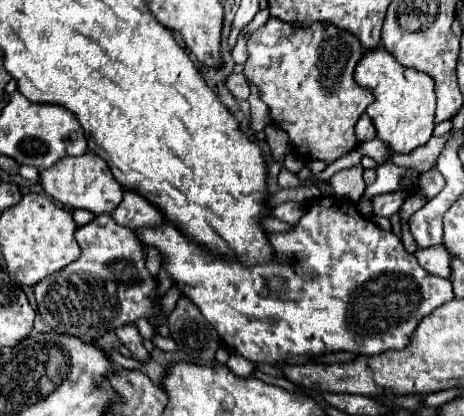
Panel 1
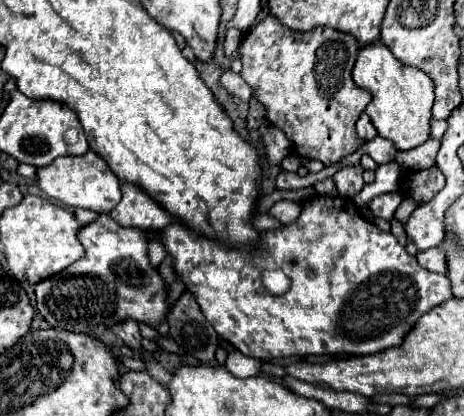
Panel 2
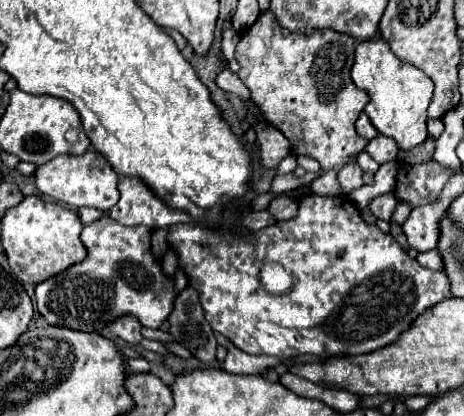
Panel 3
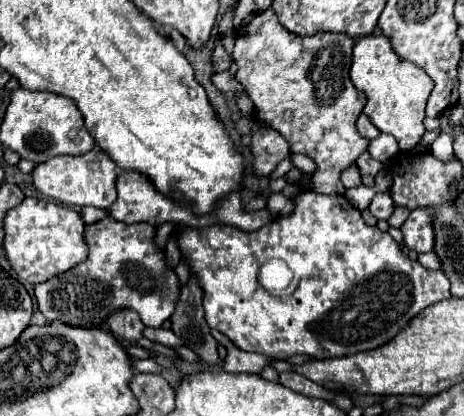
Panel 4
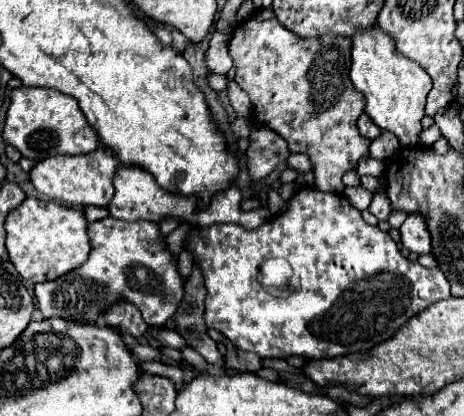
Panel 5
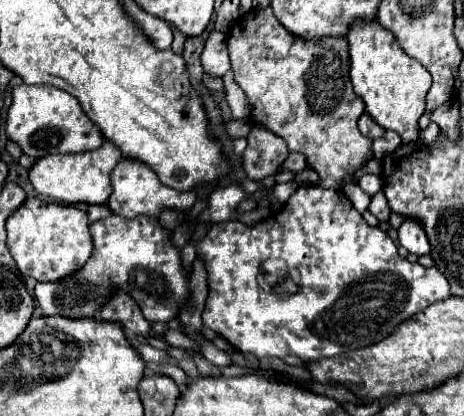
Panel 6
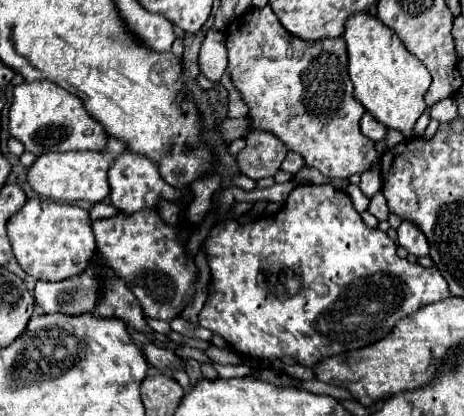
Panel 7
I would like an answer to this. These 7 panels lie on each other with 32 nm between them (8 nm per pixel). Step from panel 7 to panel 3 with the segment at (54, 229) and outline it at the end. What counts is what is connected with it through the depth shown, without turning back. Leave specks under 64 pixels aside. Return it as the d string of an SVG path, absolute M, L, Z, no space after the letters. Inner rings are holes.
M26 196L18 206L10 208L2 220L2 248L10 268L20 282L38 284L86 258L86 246L80 240L82 222L78 212L38 196Z

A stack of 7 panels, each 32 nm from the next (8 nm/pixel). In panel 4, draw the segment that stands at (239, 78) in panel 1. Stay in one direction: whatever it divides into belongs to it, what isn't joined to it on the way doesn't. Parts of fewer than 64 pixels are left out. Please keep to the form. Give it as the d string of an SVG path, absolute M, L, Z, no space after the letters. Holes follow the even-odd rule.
M216 72L214 76L212 76L212 84L218 88L218 90L222 90L222 92L232 92L232 90L242 90L242 86L236 82L236 78L234 76L230 76L230 72Z

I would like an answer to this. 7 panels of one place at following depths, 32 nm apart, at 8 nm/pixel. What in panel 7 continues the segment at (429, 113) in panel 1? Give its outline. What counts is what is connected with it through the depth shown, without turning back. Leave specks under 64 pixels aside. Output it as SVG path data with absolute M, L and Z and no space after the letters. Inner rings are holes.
M372 12L352 14L344 24L342 38L346 46L352 46L348 50L348 74L354 84L354 98L378 122L404 132L406 138L412 138L414 122L426 110L424 92L432 82L426 66L416 56L412 56L404 48L400 36L382 24Z

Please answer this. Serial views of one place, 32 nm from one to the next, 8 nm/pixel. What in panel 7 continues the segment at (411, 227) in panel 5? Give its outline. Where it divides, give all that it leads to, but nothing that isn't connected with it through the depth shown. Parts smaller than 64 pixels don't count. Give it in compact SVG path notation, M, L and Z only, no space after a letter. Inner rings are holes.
M408 222L400 224L400 228L398 228L398 244L404 246L410 254L414 254L418 258L428 254L428 242L422 236L420 228L416 228L414 224L408 224Z

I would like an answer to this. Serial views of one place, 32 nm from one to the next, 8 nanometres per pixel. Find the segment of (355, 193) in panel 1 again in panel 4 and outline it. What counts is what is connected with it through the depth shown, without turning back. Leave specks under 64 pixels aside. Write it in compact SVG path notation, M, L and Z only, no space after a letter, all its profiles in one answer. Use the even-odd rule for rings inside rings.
M350 166L348 170L342 172L342 184L344 184L346 188L354 188L354 186L360 186L360 184L362 184L358 166Z

